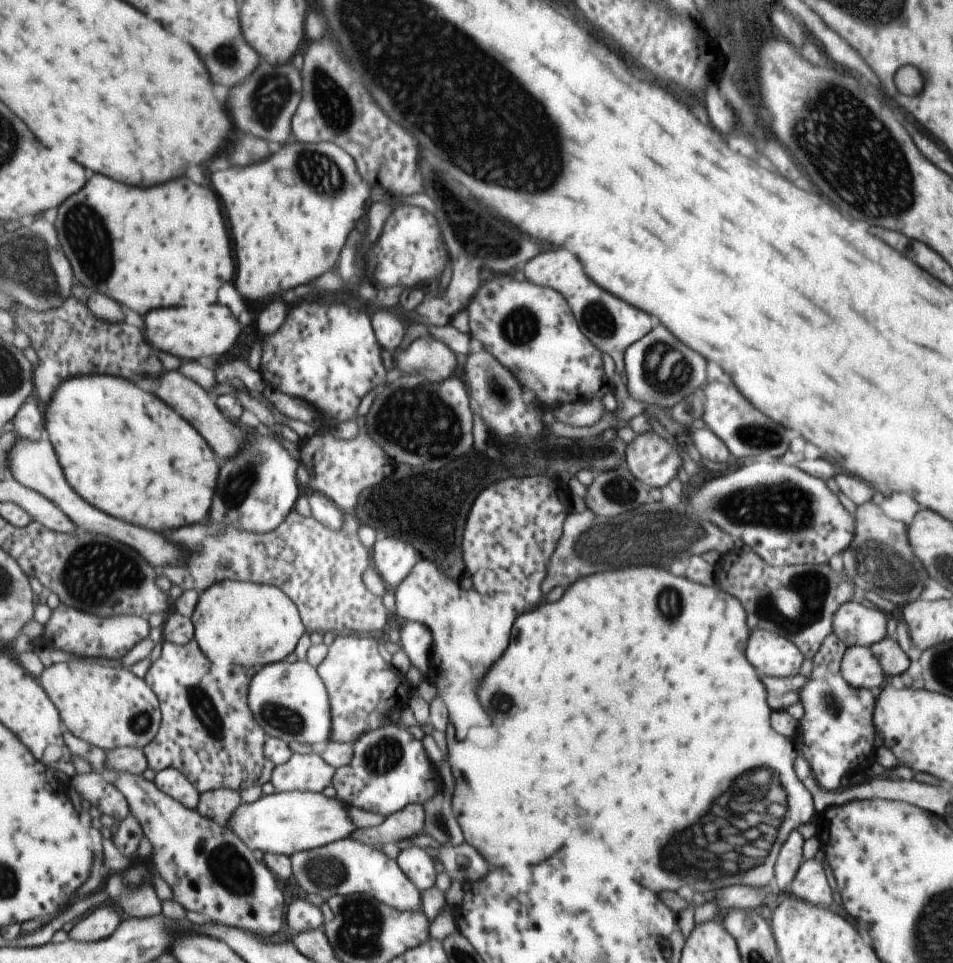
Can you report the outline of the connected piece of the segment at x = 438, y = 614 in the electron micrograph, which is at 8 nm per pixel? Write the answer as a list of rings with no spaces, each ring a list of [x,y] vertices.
[[[417,560],[417,564],[414,565],[413,572],[409,574],[401,582],[397,589],[394,589],[395,598],[395,616],[401,618],[401,620],[412,620],[425,626],[431,633],[431,653],[430,653],[430,673],[429,673],[429,684],[435,688],[435,694],[443,700],[445,708],[447,708],[447,722],[451,722],[455,726],[455,736],[465,736],[469,726],[485,726],[489,724],[489,718],[487,714],[481,710],[480,699],[478,698],[479,682],[483,680],[490,673],[493,662],[497,662],[499,658],[503,656],[503,653],[507,650],[507,645],[510,642],[511,622],[515,622],[515,618],[519,616],[519,610],[515,610],[515,606],[507,606],[507,602],[503,602],[503,594],[483,594],[475,590],[473,587],[464,590],[458,580],[452,579],[445,571],[439,572],[431,562],[427,560]]]

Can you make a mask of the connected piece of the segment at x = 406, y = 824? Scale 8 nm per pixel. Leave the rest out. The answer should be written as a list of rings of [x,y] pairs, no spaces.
[[[410,804],[390,817],[385,817],[384,822],[377,826],[358,828],[350,837],[381,849],[384,844],[396,845],[399,840],[423,833],[423,819],[423,807]]]

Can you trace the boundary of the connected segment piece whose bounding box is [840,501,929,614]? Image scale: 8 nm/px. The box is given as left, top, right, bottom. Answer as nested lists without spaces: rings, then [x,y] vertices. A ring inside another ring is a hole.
[[[864,502],[855,509],[855,546],[851,544],[840,554],[843,573],[857,583],[857,595],[866,598],[883,613],[889,613],[898,604],[899,607],[910,605],[920,598],[923,584],[929,579],[926,568],[919,562],[910,545],[907,524],[883,516],[879,505]]]

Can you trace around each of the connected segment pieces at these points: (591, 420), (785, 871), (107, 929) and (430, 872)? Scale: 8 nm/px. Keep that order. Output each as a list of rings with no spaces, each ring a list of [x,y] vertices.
[[[589,399],[588,401],[575,401],[575,404],[559,406],[553,414],[559,422],[565,422],[569,426],[581,428],[581,426],[593,426],[603,416],[605,408],[601,399]]]
[[[795,830],[789,834],[785,844],[782,845],[775,865],[775,882],[773,883],[775,891],[787,894],[791,881],[794,880],[795,873],[803,862],[801,844],[803,844],[803,838]]]
[[[116,905],[96,908],[88,916],[82,917],[67,933],[68,939],[79,942],[95,942],[109,938],[121,924],[121,912]]]
[[[404,848],[396,857],[396,861],[417,890],[427,890],[434,886],[438,864],[435,864],[422,848]]]

